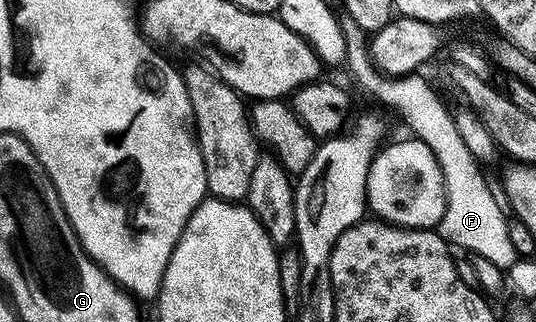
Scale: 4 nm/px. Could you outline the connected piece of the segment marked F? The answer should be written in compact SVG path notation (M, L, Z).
M349 50L347 60L357 79L382 103L388 107L397 107L404 114L413 136L434 151L438 157L438 165L444 170L444 180L448 190L448 208L444 219L440 222L438 234L453 248L468 251L469 256L486 257L491 264L508 273L516 264L518 256L514 245L510 242L509 216L498 209L497 202L489 187L489 180L484 179L485 168L466 149L462 137L456 128L456 116L442 100L436 96L436 91L420 76L413 73L403 77L385 77L378 73L369 52Z

